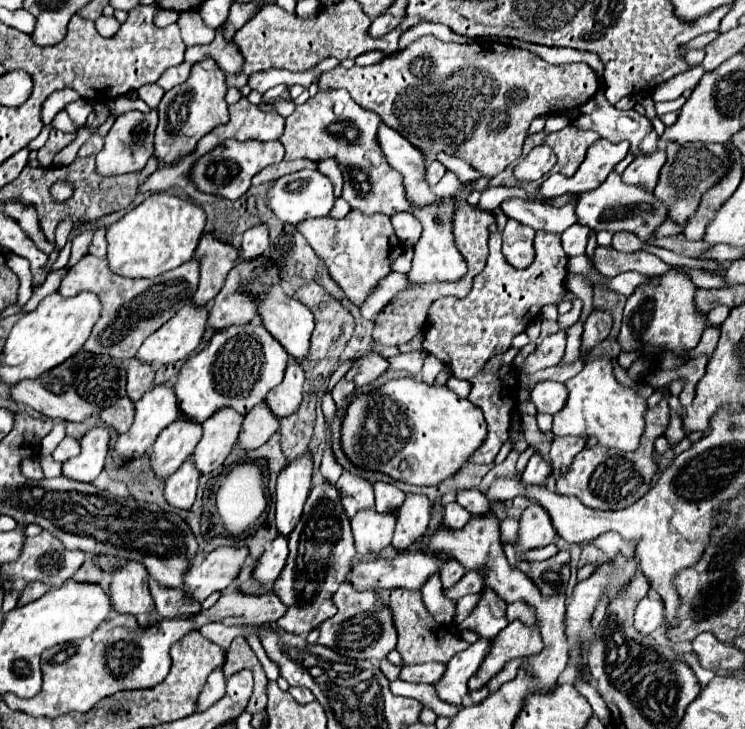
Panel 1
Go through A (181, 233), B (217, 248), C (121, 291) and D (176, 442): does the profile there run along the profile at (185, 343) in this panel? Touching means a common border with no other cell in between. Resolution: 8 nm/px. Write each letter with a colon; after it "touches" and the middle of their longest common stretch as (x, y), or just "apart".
A: apart
B: touches (199, 306)
C: touches (160, 326)
D: apart

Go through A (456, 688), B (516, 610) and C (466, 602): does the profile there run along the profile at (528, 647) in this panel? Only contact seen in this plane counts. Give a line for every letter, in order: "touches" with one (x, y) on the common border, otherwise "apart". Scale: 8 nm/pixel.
A: touches (478, 665)
B: touches (522, 622)
C: apart

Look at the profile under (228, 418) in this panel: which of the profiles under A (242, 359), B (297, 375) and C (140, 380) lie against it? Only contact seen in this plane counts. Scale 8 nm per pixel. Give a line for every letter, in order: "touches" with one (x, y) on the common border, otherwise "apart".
A: touches (223, 409)
B: apart
C: apart

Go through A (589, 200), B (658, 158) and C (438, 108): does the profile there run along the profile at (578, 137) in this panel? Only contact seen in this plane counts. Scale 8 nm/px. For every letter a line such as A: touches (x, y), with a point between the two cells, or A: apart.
A: apart
B: apart
C: touches (522, 147)

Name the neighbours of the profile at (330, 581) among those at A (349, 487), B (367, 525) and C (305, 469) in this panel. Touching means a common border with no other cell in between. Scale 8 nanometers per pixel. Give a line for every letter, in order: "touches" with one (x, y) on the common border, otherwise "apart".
A: touches (341, 503)
B: touches (353, 539)
C: touches (301, 513)

